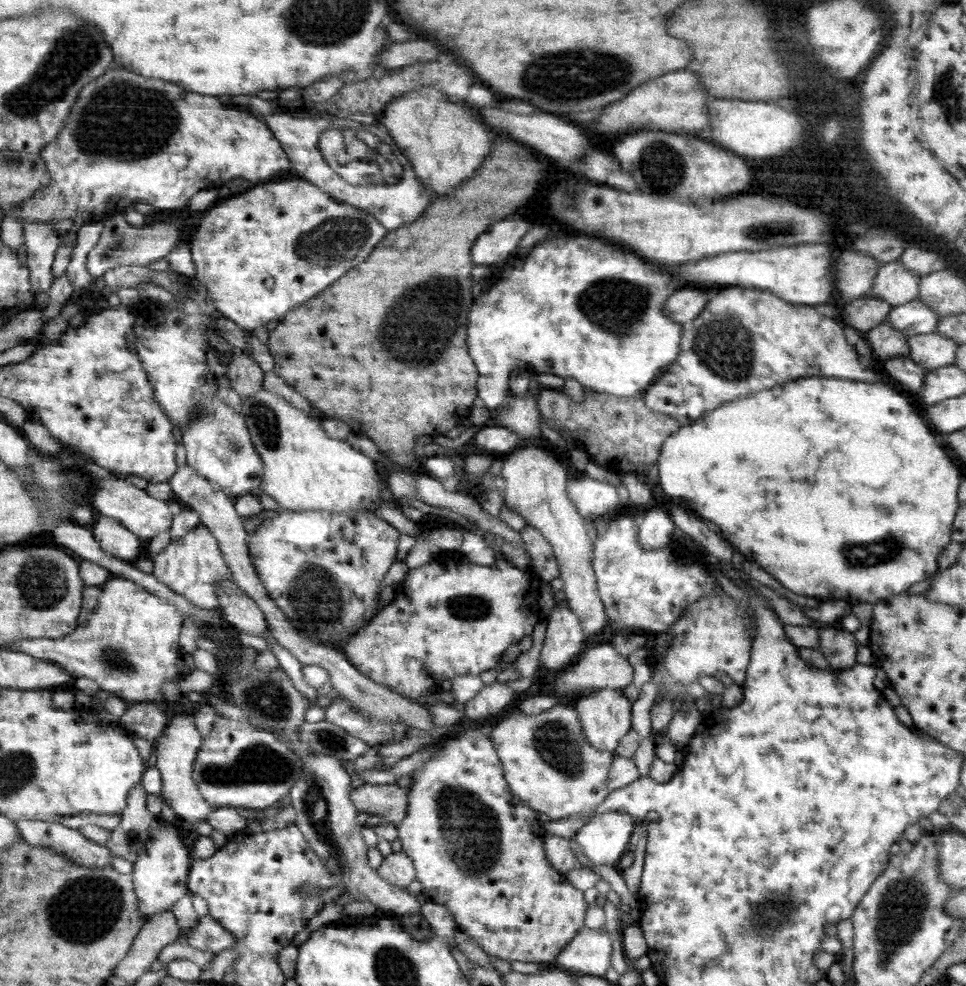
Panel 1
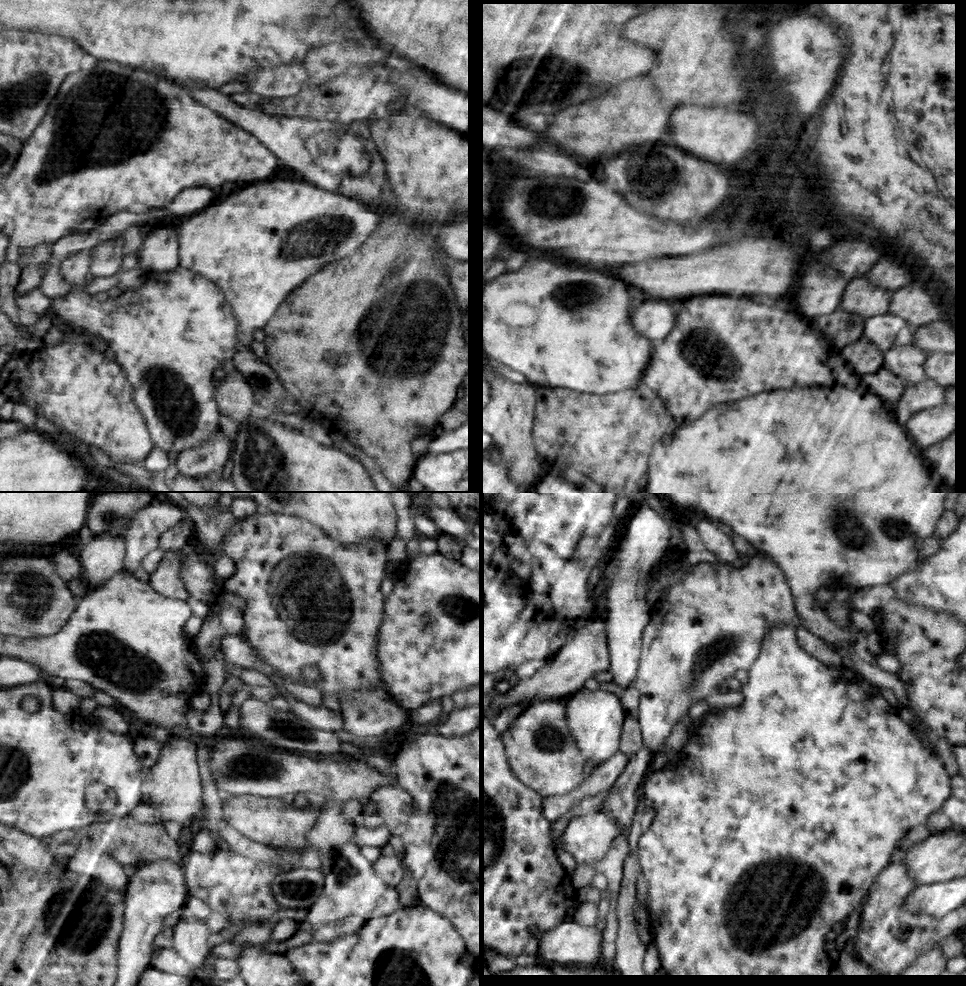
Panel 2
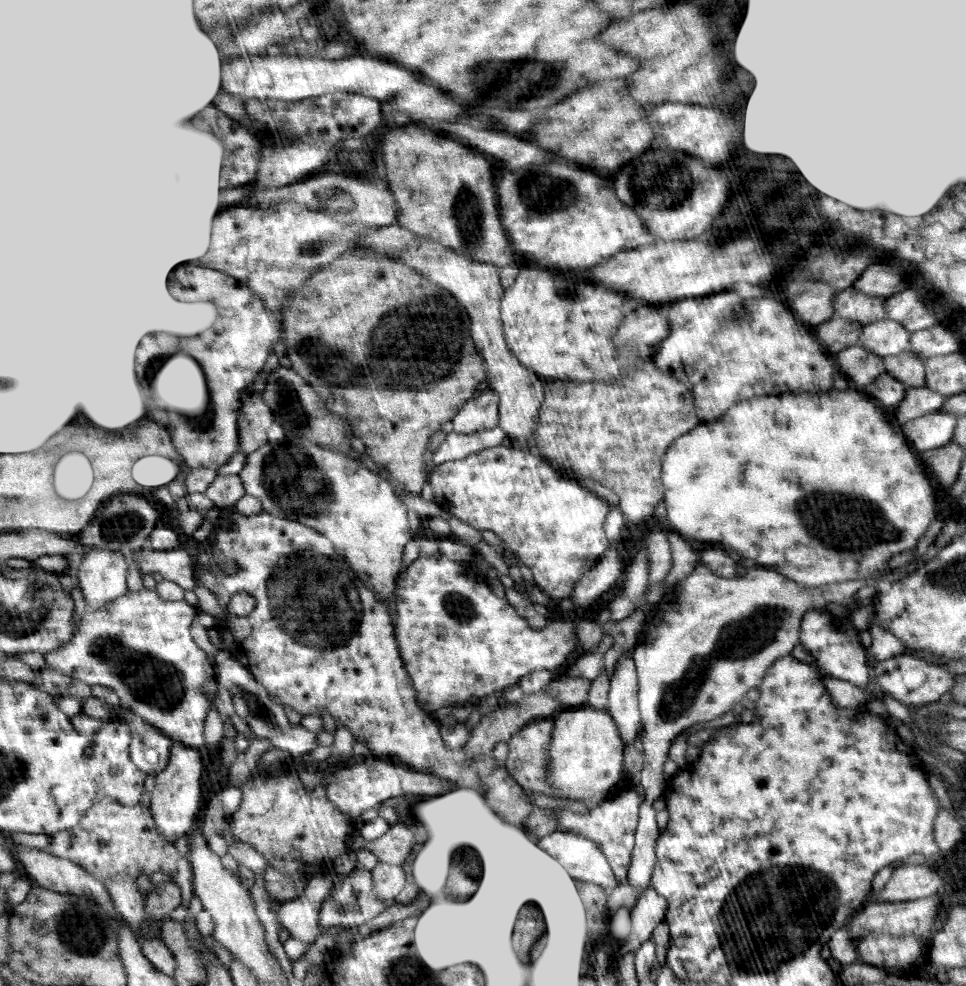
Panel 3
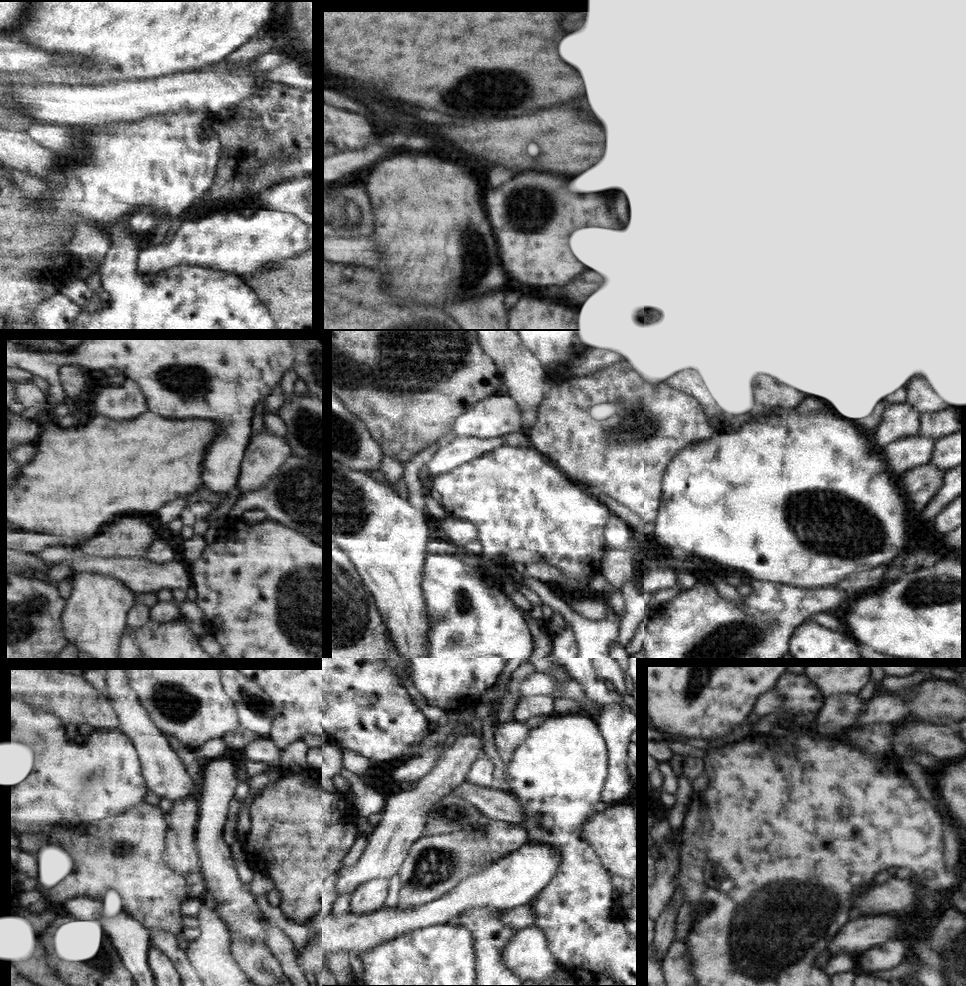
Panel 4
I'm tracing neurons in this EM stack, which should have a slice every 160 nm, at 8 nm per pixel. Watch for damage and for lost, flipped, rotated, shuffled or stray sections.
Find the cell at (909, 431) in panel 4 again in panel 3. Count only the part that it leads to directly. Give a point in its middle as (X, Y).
(919, 401)

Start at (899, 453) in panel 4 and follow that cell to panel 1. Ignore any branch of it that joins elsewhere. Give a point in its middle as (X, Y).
(949, 416)

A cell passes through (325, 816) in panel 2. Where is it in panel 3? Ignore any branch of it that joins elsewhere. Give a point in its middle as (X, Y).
(349, 906)

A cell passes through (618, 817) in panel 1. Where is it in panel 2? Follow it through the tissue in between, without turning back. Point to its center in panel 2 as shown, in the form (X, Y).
(590, 839)

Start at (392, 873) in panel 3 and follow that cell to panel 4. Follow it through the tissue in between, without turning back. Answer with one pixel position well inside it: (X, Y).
(371, 898)

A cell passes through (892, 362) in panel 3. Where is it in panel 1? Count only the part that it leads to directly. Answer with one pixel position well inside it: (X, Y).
(931, 351)

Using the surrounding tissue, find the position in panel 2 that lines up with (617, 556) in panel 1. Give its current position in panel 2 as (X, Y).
(617, 544)

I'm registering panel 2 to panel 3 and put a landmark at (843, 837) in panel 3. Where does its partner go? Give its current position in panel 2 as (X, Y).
(843, 825)

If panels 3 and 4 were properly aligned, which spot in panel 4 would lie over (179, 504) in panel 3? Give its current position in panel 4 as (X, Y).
(185, 515)

